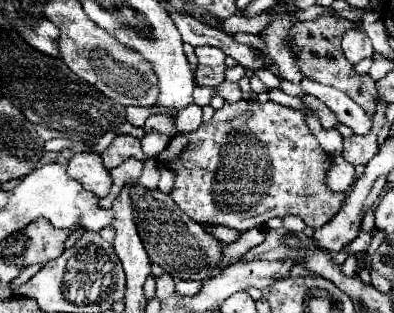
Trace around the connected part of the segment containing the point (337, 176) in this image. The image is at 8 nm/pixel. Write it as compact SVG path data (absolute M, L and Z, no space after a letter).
M336 156L332 168L326 174L326 186L334 192L348 192L354 184L354 166L348 164L342 156Z

